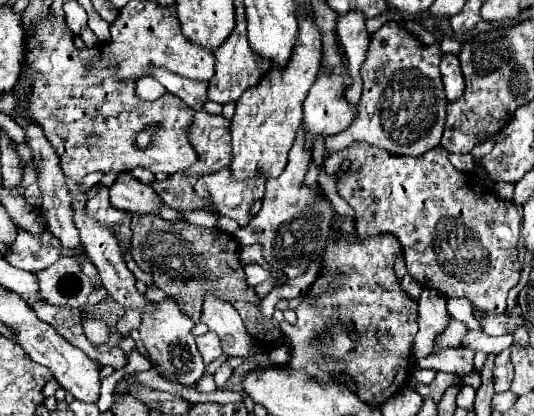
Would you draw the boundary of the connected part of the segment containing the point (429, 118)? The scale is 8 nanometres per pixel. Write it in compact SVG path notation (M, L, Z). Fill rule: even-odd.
M394 21L372 35L366 61L360 67L364 91L356 117L342 133L326 139L328 153L342 151L354 141L366 141L394 155L420 157L440 145L448 99L438 69L442 31L438 29L434 37L436 41L432 45L422 45Z

